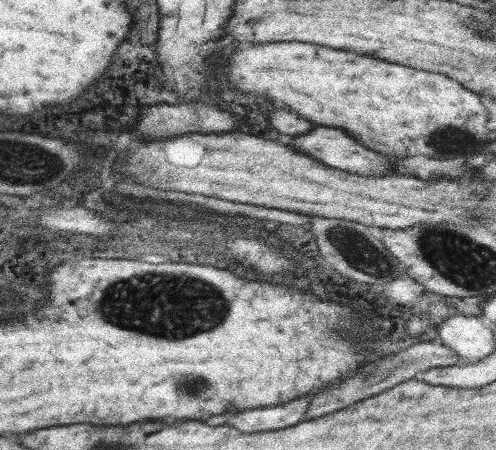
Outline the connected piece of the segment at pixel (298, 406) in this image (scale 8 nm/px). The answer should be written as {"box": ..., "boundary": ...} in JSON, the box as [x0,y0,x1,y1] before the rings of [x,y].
{"box":[226,399,309,433],"boundary":[[[297,399],[285,405],[265,407],[265,409],[253,409],[243,411],[235,417],[231,417],[226,425],[238,429],[243,433],[268,432],[287,429],[305,421],[305,407],[309,405],[309,399]]]}

